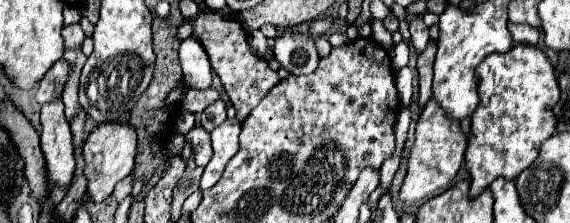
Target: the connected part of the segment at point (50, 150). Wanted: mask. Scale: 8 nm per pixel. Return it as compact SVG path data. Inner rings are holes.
M53 99L41 107L41 149L47 161L49 183L69 185L75 171L75 157L61 99Z

